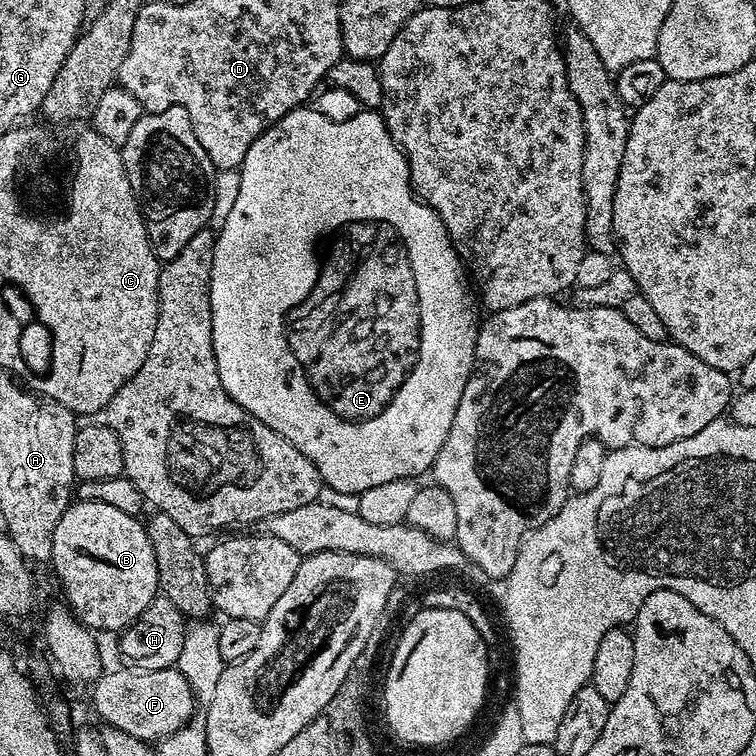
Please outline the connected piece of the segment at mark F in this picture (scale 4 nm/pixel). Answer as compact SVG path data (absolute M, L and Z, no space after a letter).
M120 666L117 672L105 671L91 685L92 704L105 725L118 728L139 740L149 742L174 734L193 719L198 697L179 667L142 672L131 666Z

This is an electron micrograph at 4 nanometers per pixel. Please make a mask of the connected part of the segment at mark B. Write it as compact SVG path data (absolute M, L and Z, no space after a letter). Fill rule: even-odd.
M76 500L69 503L54 529L50 567L56 571L56 576L68 595L67 607L80 623L100 634L116 634L127 628L160 592L158 562L154 562L154 550L147 527L137 517L122 514L122 510L117 510L115 506L106 506L106 502Z

